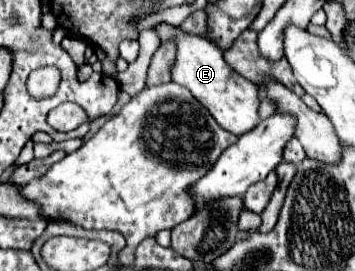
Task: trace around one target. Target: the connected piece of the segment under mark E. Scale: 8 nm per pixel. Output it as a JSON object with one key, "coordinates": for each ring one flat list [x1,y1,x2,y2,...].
{"coordinates":[[159,23,153,29,157,31,161,45,165,45,165,43,175,45,177,55,175,55,175,61,171,67,171,81,187,87,191,91,191,95,215,117,215,121,223,129,227,129,235,135,243,135,259,125,259,115,257,115,259,89,257,89,257,85,251,83,249,79,241,77,231,65,227,65,227,61,223,59,223,51,219,47,215,47,213,41,209,41,201,35,191,35,169,23]]}

